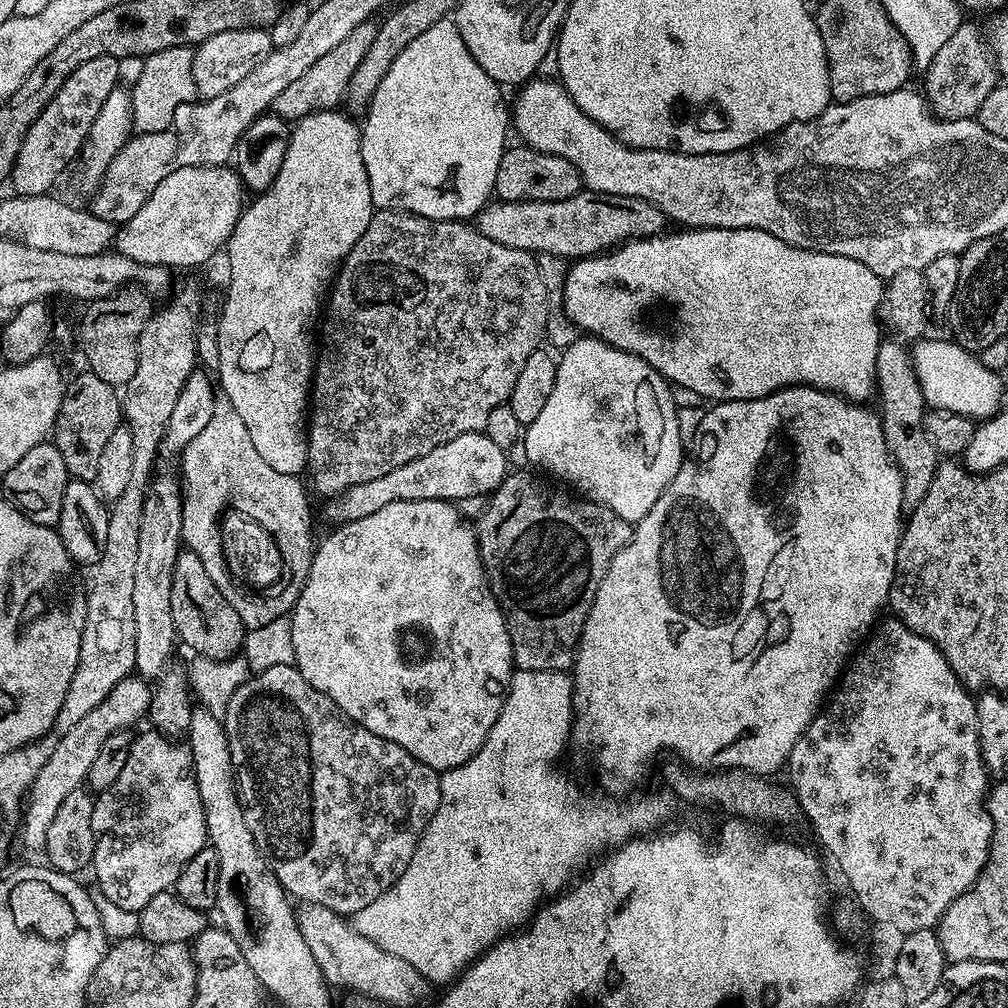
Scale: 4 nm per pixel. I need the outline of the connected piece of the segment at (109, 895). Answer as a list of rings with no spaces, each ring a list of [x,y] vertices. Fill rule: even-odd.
[[[151,730],[152,732],[144,732],[141,736],[137,735],[135,739],[133,739],[132,745],[130,746],[130,750],[128,751],[128,757],[126,758],[125,765],[122,766],[122,774],[118,774],[118,778],[110,785],[105,792],[99,793],[95,797],[93,806],[92,806],[92,830],[96,833],[96,849],[94,850],[94,854],[92,855],[92,863],[90,865],[91,871],[96,871],[96,884],[100,887],[100,892],[105,896],[106,899],[109,900],[110,903],[113,904],[116,908],[121,908],[124,912],[132,912],[132,914],[139,913],[141,908],[146,906],[146,902],[150,902],[150,898],[154,898],[154,894],[158,894],[159,892],[167,892],[169,889],[175,885],[176,879],[180,877],[180,871],[184,869],[184,864],[190,858],[194,858],[194,854],[198,854],[198,850],[202,850],[206,847],[206,841],[208,839],[208,827],[206,826],[206,822],[204,821],[204,807],[202,806],[202,802],[200,801],[200,795],[198,794],[198,786],[196,785],[196,777],[192,775],[192,753],[188,751],[187,747],[183,743],[175,744],[177,742],[175,739],[169,738],[167,735],[161,734],[159,731]],[[138,780],[142,782],[142,788],[146,790],[146,794],[158,794],[158,796],[136,796],[138,794]]]

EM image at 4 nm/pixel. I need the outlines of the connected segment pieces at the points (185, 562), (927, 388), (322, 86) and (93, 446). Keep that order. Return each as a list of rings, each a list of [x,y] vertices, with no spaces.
[[[181,550],[177,554],[170,586],[170,612],[179,643],[201,652],[201,657],[232,658],[241,651],[246,627],[239,620],[234,606],[222,598],[216,583],[210,574],[206,574],[202,558],[194,550]]]
[[[946,338],[945,340],[928,339],[921,339],[910,352],[925,405],[937,412],[953,412],[976,422],[995,416],[1002,407],[1000,376],[988,368],[983,359],[966,351],[961,344]]]
[[[360,30],[346,37],[328,54],[323,55],[322,58],[314,62],[297,81],[291,82],[286,90],[282,90],[278,94],[274,103],[274,111],[276,110],[280,116],[285,116],[289,122],[295,122],[302,116],[308,116],[311,112],[335,109],[339,105],[336,103],[345,99],[348,83],[352,80],[354,70],[358,70],[362,58],[366,58],[366,54],[377,35],[372,30],[369,32],[364,31]]]
[[[81,370],[64,389],[64,397],[56,415],[54,443],[66,462],[69,477],[91,482],[95,478],[98,458],[110,434],[122,424],[122,400],[117,389],[102,382],[93,372]]]

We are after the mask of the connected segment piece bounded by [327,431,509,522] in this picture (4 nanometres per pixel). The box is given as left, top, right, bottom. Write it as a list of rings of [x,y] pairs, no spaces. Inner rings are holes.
[[[483,431],[467,432],[382,478],[374,478],[365,484],[346,489],[339,496],[331,497],[327,501],[328,516],[336,520],[332,522],[357,520],[366,514],[374,514],[374,510],[395,500],[412,500],[412,488],[432,488],[432,492],[424,492],[424,500],[461,502],[460,500],[468,500],[471,496],[483,497],[495,492],[504,481],[509,471],[504,456],[505,449],[490,442],[490,438]]]

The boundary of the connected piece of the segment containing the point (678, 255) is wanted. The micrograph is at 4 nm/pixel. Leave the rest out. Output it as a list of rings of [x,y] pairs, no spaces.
[[[698,228],[695,230],[676,230],[680,232],[665,231],[663,234],[655,236],[641,236],[625,240],[619,246],[613,247],[611,250],[605,251],[603,254],[589,254],[583,258],[577,259],[576,264],[564,276],[564,312],[577,324],[580,328],[585,328],[585,333],[591,334],[597,340],[605,340],[607,344],[614,346],[620,350],[626,350],[630,354],[634,354],[638,358],[642,358],[642,362],[646,362],[650,366],[654,366],[654,370],[658,370],[658,374],[664,377],[672,386],[686,386],[690,390],[694,390],[694,394],[700,396],[704,402],[723,402],[726,400],[757,400],[763,396],[768,396],[771,392],[778,392],[782,388],[789,386],[811,386],[820,388],[823,392],[831,392],[849,402],[861,402],[860,400],[873,399],[874,389],[876,388],[876,349],[882,343],[880,337],[881,325],[878,323],[878,313],[882,308],[884,299],[885,281],[878,274],[874,274],[874,270],[870,270],[866,266],[862,266],[862,262],[854,262],[854,258],[842,258],[838,254],[826,254],[825,252],[815,252],[814,250],[806,250],[805,248],[795,248],[792,244],[782,242],[778,238],[774,238],[774,234],[766,234],[757,228]]]

